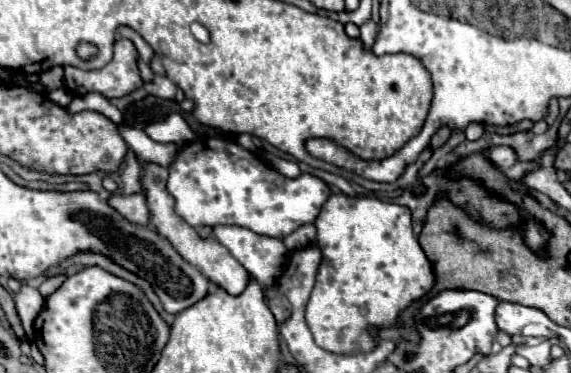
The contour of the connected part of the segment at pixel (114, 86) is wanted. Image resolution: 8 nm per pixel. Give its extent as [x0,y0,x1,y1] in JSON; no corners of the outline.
[65,40,143,98]

